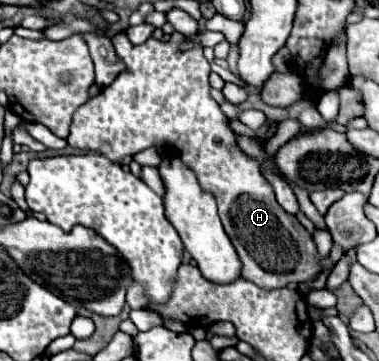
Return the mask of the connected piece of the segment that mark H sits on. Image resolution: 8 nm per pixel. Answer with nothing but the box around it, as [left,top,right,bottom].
[68,32,334,288]

